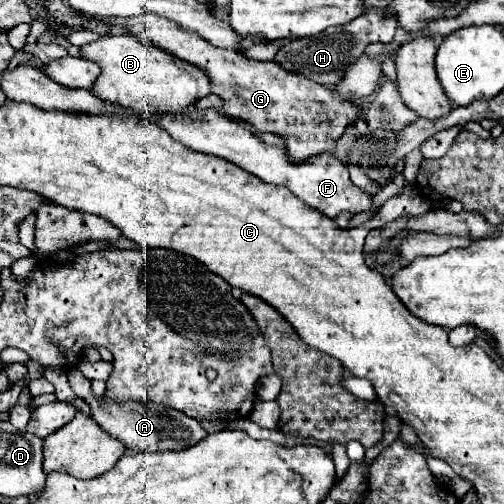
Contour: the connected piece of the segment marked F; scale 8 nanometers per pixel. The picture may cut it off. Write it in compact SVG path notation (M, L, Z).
M191 110L191 116L161 116L159 126L171 134L171 138L187 144L191 150L207 152L225 160L231 160L233 164L239 164L243 170L255 174L267 184L279 184L289 188L299 200L309 204L311 208L317 208L329 218L339 216L339 212L367 212L371 210L371 194L365 194L365 190L357 188L347 172L347 164L333 156L333 152L321 152L317 156L311 156L303 162L293 162L287 154L285 146L271 146L261 142L251 128L245 124L219 114L217 110Z

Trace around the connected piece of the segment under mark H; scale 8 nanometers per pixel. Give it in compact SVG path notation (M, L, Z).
M365 10L363 16L357 16L351 24L347 24L343 28L327 28L327 32L321 32L319 36L293 40L293 42L281 46L281 50L275 54L275 62L293 74L307 76L309 80L313 80L325 88L333 88L333 82L337 82L343 76L343 72L345 72L347 64L351 64L351 60L357 60L363 54L367 44L371 44L371 42L387 44L395 36L395 30L397 30L397 20L385 18L383 10Z

